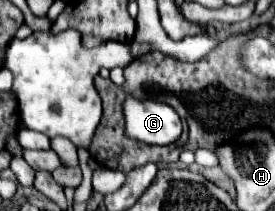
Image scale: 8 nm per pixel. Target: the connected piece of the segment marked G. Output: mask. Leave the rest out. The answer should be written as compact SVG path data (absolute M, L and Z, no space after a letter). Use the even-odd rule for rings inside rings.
M134 96L124 98L124 134L150 146L172 144L182 134L180 116L166 102L140 100Z

